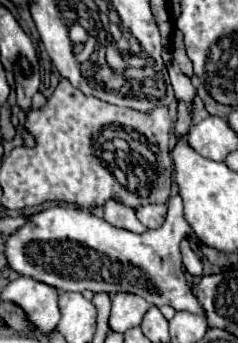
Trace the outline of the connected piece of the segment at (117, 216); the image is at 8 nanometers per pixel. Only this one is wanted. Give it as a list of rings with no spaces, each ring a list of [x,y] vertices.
[[[113,199],[107,201],[105,207],[103,207],[103,211],[105,211],[105,215],[103,215],[105,221],[111,223],[111,225],[115,225],[115,227],[121,227],[121,229],[127,229],[127,231],[133,231],[133,233],[147,231],[145,225],[137,219],[135,209],[123,205],[121,201],[113,201]]]

